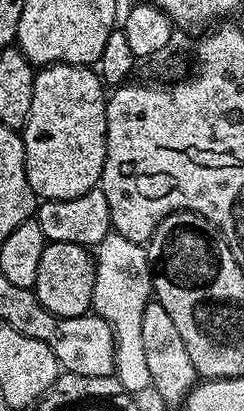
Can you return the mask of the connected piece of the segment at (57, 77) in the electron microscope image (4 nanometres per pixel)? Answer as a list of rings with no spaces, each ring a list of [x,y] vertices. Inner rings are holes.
[[[49,63],[36,71],[34,101],[22,132],[26,181],[41,200],[73,199],[93,190],[100,182],[106,161],[106,87],[91,66]]]

